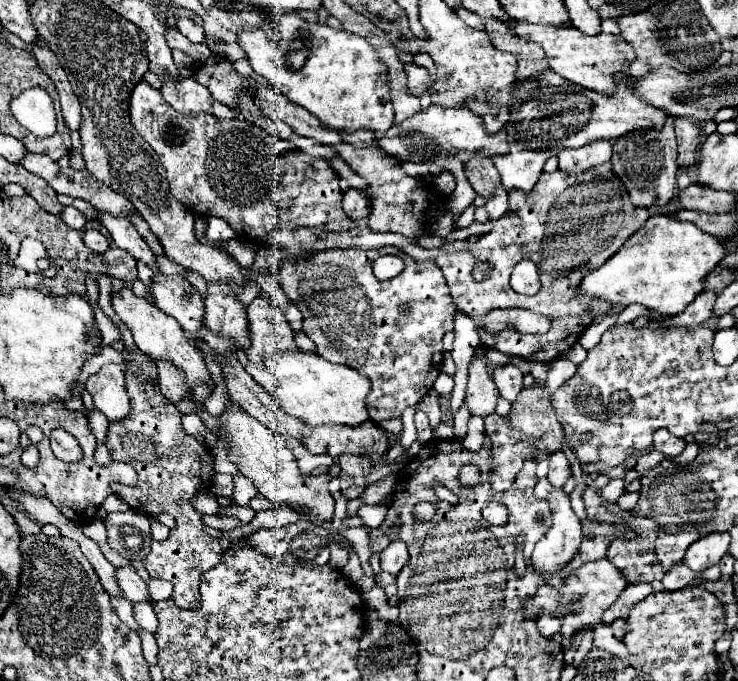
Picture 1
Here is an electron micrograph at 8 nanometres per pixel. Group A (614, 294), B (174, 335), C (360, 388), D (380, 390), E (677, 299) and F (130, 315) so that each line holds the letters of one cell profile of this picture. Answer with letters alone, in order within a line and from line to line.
A E
B F
C
D

